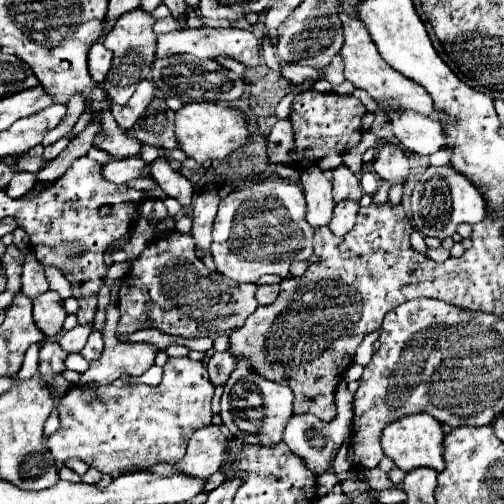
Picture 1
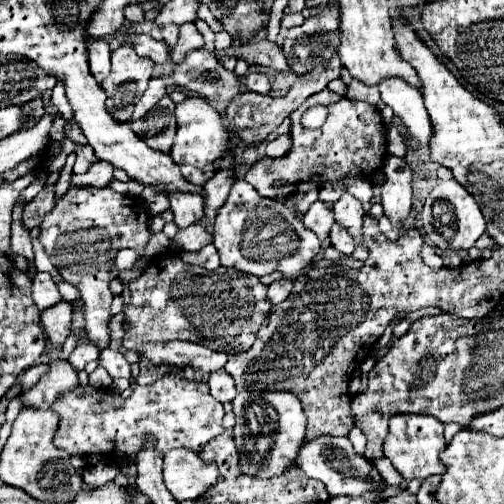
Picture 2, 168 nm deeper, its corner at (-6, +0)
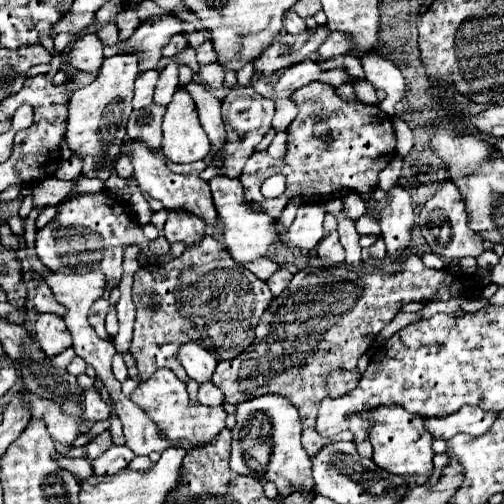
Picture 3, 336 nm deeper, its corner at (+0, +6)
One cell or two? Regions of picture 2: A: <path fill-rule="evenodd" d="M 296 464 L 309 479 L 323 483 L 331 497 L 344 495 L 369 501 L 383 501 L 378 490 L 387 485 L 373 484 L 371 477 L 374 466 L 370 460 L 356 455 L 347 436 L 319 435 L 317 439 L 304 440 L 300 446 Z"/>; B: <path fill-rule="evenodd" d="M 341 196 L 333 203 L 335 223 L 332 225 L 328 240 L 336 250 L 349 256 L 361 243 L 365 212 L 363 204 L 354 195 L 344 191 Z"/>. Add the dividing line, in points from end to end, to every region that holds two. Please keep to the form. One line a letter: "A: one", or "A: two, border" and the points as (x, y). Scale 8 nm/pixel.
A: one
B: two, border (335, 222), (343, 226), (358, 244)

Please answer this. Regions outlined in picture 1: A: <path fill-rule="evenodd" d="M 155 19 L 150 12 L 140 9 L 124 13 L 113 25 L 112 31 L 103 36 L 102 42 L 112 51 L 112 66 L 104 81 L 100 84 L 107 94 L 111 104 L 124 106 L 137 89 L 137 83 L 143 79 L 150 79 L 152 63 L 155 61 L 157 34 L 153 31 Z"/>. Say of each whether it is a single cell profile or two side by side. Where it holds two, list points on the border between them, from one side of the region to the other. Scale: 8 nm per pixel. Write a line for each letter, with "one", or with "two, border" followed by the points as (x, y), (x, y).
A: one

